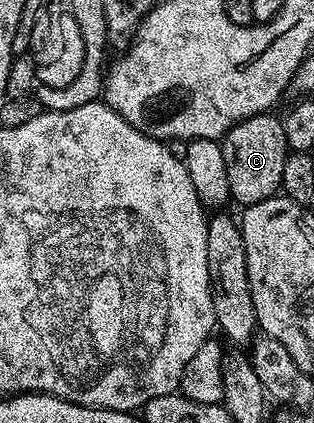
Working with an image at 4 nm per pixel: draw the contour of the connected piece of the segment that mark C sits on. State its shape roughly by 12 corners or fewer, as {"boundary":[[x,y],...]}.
{"boundary":[[248,117],[221,139],[230,198],[276,196],[289,154],[284,122]]}

